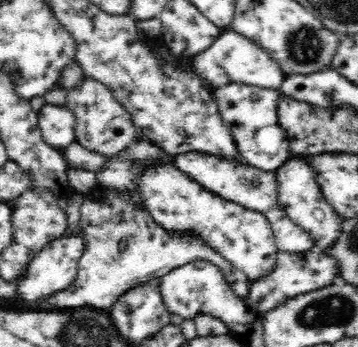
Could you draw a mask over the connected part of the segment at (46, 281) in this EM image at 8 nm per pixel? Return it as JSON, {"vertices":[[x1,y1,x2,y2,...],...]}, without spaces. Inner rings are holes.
{"vertices":[[83,231,78,233,64,233,59,239,52,240,41,249,27,265,24,275,17,281,18,293,26,301,38,301,44,297,51,297,55,292,66,290,74,282,87,241,83,238]]}

